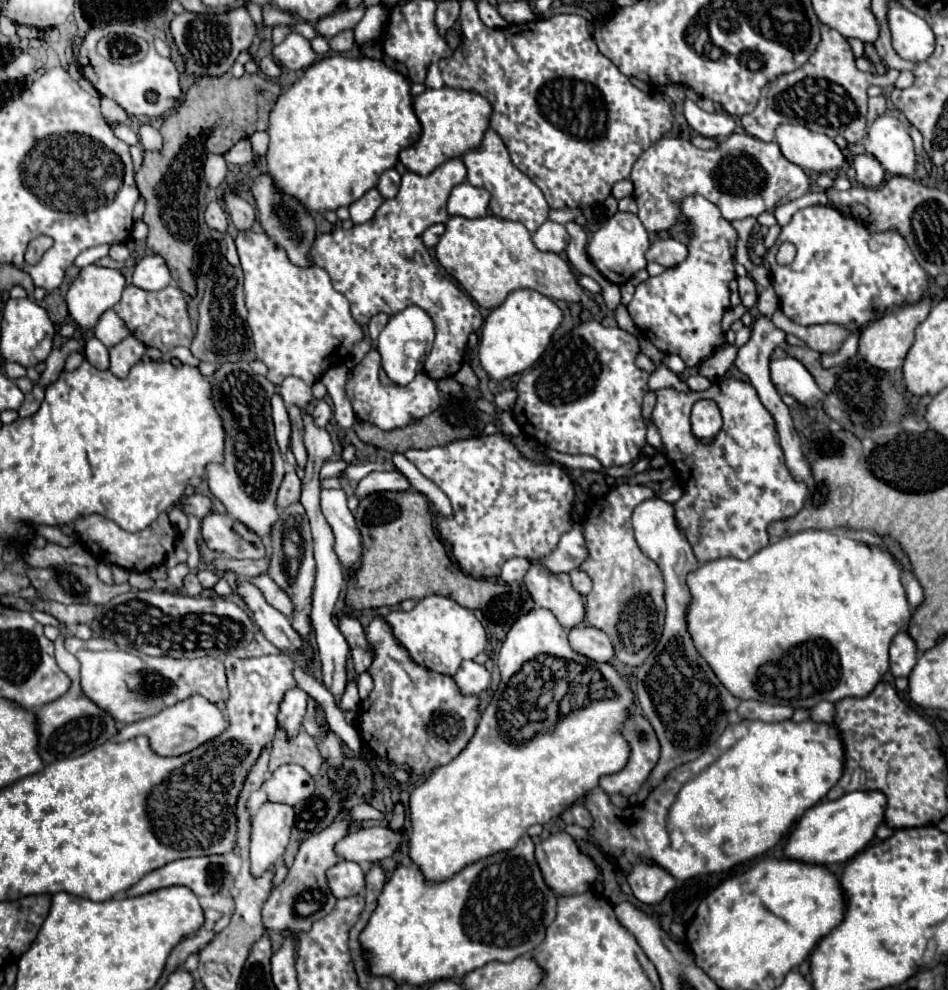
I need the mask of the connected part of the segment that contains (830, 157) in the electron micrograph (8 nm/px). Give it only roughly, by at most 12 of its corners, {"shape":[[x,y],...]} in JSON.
{"shape":[[778,125],[776,143],[804,171],[846,167],[838,145],[800,125]]}

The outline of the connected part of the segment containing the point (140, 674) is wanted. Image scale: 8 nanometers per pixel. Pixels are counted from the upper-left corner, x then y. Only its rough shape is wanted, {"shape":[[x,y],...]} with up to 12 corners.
{"shape":[[66,649],[84,695],[128,725],[202,695],[228,699],[214,657]]}

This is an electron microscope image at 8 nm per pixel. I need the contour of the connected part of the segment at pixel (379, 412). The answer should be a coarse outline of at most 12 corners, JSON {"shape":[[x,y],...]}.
{"shape":[[386,313],[370,319],[372,349],[350,371],[346,397],[360,421],[382,431],[436,411],[436,381],[380,383],[376,339]]}

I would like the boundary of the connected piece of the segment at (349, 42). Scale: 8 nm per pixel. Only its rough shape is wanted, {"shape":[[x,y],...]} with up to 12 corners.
{"shape":[[354,29],[330,37],[332,53],[348,53],[354,45]]}

